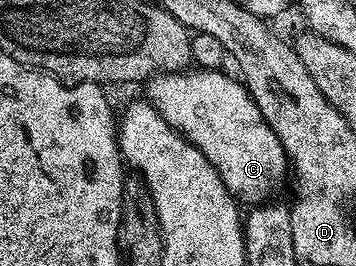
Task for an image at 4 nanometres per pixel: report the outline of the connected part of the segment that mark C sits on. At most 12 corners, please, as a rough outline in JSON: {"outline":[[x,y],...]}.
{"outline":[[159,72],[145,99],[239,201],[269,201],[286,151],[241,79]]}

